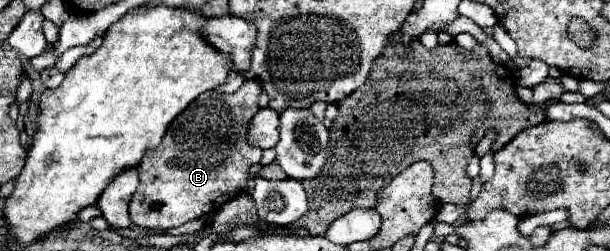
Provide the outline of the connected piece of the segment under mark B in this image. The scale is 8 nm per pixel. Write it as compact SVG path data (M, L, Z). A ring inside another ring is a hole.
M247 78L241 90L219 94L215 90L197 96L167 128L161 144L147 150L139 164L139 188L129 202L131 222L141 228L175 228L193 218L201 218L219 210L231 198L249 190L249 168L261 160L261 150L247 140L247 126L259 110L261 86L255 78Z

